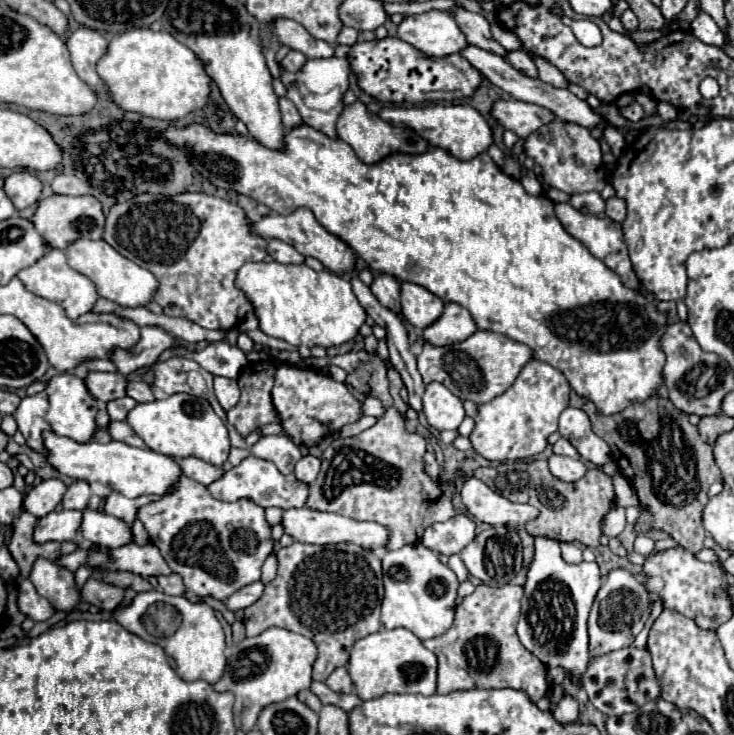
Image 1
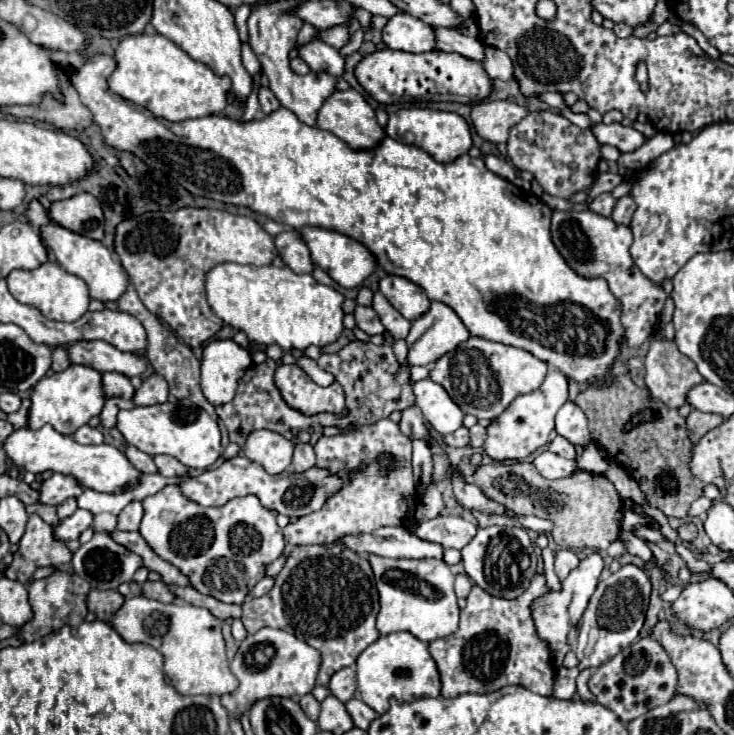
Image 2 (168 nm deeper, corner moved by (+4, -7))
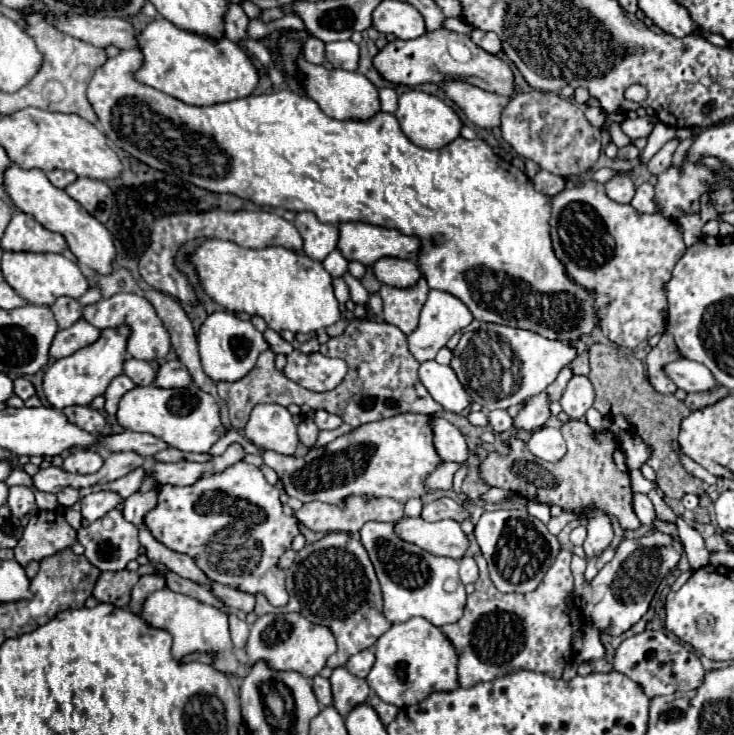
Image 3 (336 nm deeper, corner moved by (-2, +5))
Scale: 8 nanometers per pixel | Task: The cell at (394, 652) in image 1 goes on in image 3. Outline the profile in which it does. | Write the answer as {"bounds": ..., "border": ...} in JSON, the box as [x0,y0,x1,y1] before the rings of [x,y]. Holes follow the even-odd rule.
{"bounds":[367,618,459,708],"border":[[[411,618],[393,624],[375,644],[375,666],[367,682],[375,696],[397,708],[421,704],[433,692],[451,692],[459,688],[457,682],[457,650],[441,628],[425,618]]]}

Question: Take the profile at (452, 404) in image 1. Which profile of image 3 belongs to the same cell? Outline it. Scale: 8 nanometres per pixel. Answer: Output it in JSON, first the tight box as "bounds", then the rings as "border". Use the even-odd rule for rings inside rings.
{"bounds":[419,360,469,414],"border":[[[435,360],[423,362],[419,368],[419,380],[445,410],[459,414],[469,406],[469,396],[451,366],[443,366]]]}

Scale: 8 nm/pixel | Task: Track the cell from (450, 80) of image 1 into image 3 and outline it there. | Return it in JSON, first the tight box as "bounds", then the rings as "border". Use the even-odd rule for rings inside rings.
{"bounds":[373,28,515,96],"border":[[[445,28],[425,32],[423,36],[413,40],[393,40],[375,56],[373,64],[385,80],[403,86],[419,86],[425,82],[443,84],[447,78],[463,78],[463,82],[469,82],[473,86],[501,96],[511,96],[515,92],[513,70],[505,60],[485,52],[483,48],[473,44],[469,36]],[[451,44],[463,44],[463,47]]]}

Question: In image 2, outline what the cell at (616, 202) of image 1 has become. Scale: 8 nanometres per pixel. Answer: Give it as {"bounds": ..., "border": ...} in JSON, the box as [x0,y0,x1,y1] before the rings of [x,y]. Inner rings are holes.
{"bounds":[611,196,635,226],"border":[[[623,196],[621,200],[617,200],[615,208],[613,208],[613,214],[611,214],[611,220],[615,224],[623,224],[627,226],[631,222],[631,216],[635,212],[635,202],[631,196]]]}

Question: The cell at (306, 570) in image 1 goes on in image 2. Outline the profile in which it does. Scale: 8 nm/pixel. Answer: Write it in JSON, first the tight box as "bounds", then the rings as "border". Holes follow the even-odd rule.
{"bounds":[243,544,379,686],"border":[[[319,544],[319,546],[297,546],[289,556],[275,578],[275,586],[271,592],[257,600],[243,602],[243,626],[249,634],[255,634],[259,628],[281,628],[295,638],[307,642],[309,646],[321,652],[321,668],[317,676],[317,686],[327,686],[329,678],[345,668],[353,666],[357,656],[379,638],[379,630],[375,628],[375,618],[379,612],[379,592],[375,586],[375,576],[371,564],[365,556],[359,556],[345,548],[343,544]]]}

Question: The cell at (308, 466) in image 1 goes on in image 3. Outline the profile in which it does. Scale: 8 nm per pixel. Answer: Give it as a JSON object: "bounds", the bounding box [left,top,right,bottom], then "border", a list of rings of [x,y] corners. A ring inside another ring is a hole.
{"bounds":[297,418,319,448],"border":[[[305,418],[305,420],[297,426],[297,432],[299,432],[299,440],[301,440],[307,448],[313,448],[313,446],[315,446],[315,440],[317,440],[319,428],[315,426],[313,418]]]}

